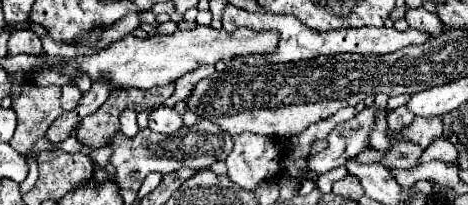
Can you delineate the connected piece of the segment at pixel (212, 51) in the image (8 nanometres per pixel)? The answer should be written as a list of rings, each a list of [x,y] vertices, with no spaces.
[[[195,26],[193,30],[181,32],[177,30],[171,36],[153,36],[153,38],[135,38],[133,34],[125,36],[123,40],[111,44],[109,48],[87,56],[87,58],[71,58],[65,60],[65,66],[57,66],[53,70],[69,74],[71,78],[75,74],[89,74],[93,80],[99,78],[101,74],[107,76],[107,82],[111,88],[127,86],[127,88],[153,88],[153,86],[165,86],[187,72],[197,70],[203,64],[215,66],[217,62],[229,62],[233,58],[245,58],[245,56],[267,56],[277,50],[279,44],[279,32],[277,30],[251,30],[251,28],[239,28],[235,32],[227,30],[215,30],[211,26]]]

